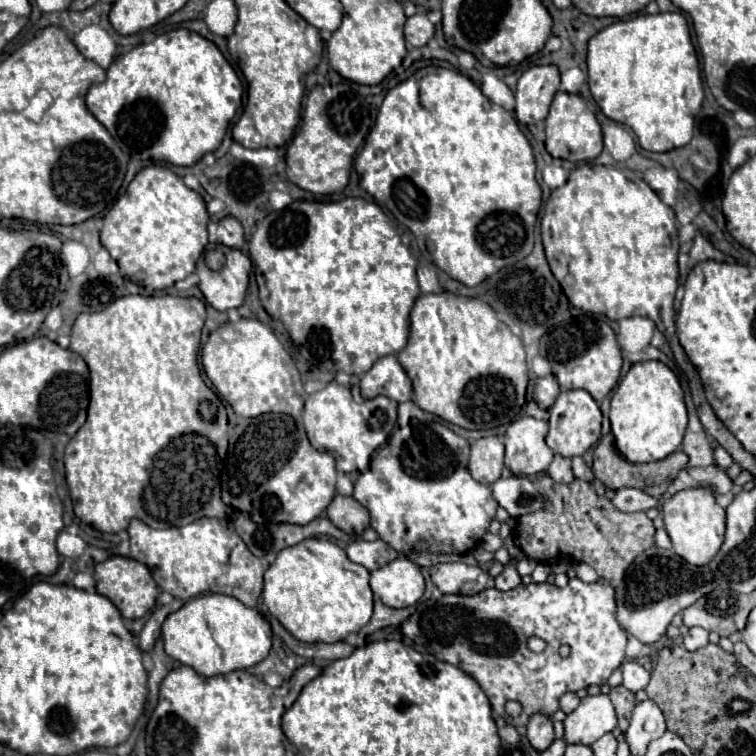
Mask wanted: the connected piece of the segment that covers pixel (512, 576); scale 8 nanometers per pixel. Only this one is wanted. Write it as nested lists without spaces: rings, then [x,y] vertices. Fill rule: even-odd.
[[[506,564],[506,568],[502,570],[502,574],[496,578],[496,586],[498,590],[512,590],[520,584],[520,576],[516,572],[516,566],[514,564]]]

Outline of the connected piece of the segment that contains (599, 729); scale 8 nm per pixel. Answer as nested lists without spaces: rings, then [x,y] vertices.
[[[586,696],[564,720],[564,740],[568,744],[592,746],[598,738],[616,728],[616,712],[608,696]]]

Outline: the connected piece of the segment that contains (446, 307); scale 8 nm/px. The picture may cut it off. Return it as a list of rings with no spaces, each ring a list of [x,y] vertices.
[[[452,292],[420,294],[410,314],[410,338],[406,348],[398,354],[398,360],[414,384],[412,400],[416,406],[460,428],[490,430],[510,424],[524,406],[528,386],[524,344],[520,336],[512,334],[510,328],[498,320],[496,312],[482,300],[458,296]]]

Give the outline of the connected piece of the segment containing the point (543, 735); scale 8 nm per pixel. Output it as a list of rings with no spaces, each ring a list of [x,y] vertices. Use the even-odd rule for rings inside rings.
[[[534,714],[534,716],[530,718],[530,722],[528,722],[528,732],[526,732],[526,736],[528,736],[530,744],[532,744],[538,752],[546,750],[546,748],[552,744],[552,740],[554,740],[552,720],[550,720],[548,716],[544,716],[544,714]]]

